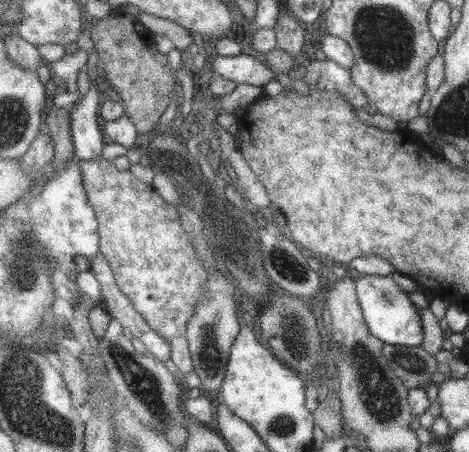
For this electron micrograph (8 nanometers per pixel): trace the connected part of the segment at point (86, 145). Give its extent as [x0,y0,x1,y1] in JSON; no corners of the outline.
[71,79,104,160]

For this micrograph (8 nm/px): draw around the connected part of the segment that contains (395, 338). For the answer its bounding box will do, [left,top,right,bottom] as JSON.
[354,274,422,346]

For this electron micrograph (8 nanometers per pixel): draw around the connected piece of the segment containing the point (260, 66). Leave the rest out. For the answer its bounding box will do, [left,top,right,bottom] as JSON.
[211,53,293,90]

